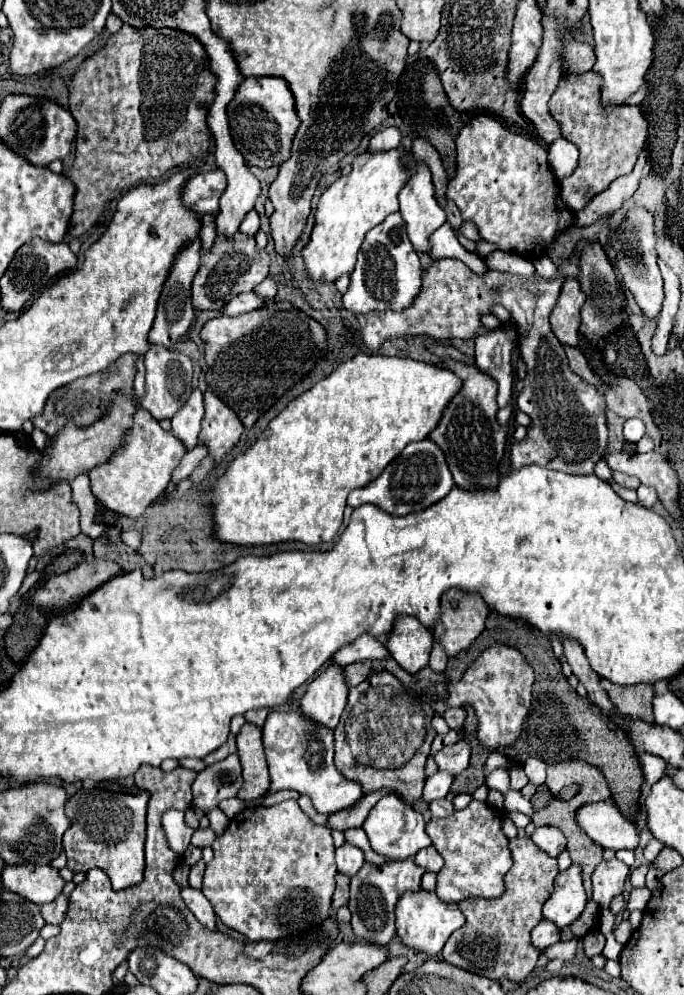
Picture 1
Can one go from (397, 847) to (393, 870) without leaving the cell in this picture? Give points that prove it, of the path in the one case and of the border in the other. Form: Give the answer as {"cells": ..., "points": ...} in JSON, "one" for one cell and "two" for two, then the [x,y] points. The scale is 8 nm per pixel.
{"cells":"two","points":[[386,860],[402,861],[405,859],[414,858]]}

